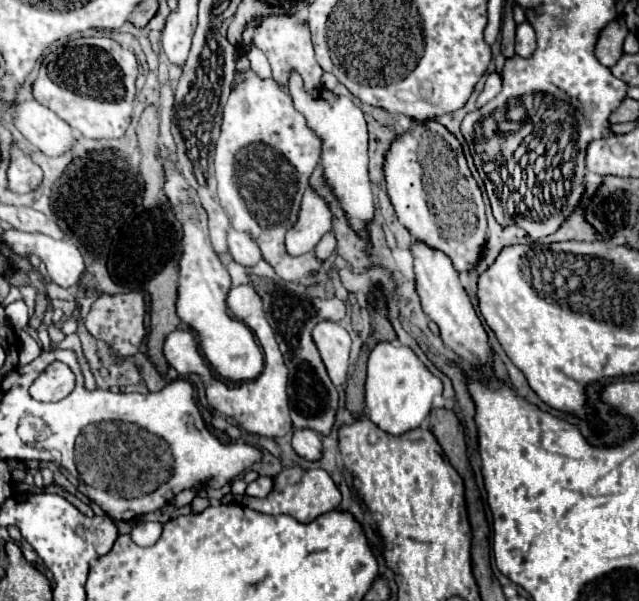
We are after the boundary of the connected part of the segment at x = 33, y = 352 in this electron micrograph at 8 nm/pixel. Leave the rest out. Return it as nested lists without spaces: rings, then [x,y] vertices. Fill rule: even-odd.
[[[19,331],[19,339],[21,339],[19,363],[21,363],[21,365],[27,365],[27,363],[31,363],[35,357],[41,355],[41,347],[39,347],[39,343],[37,343],[27,331]]]

